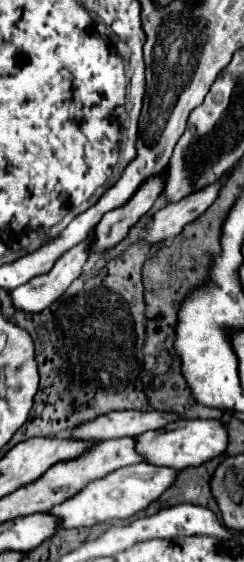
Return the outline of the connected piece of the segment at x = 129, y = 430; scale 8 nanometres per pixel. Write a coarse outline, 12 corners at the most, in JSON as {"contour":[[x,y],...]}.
{"contour":[[123,410],[73,430],[77,440],[111,440],[163,428],[157,410]]}

